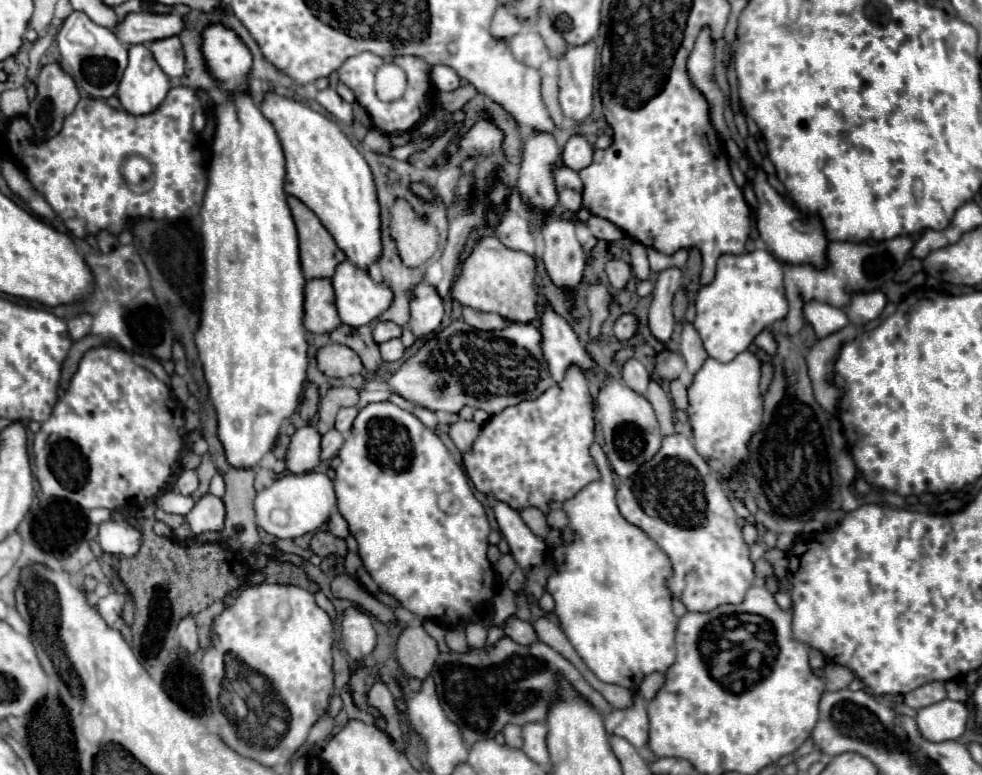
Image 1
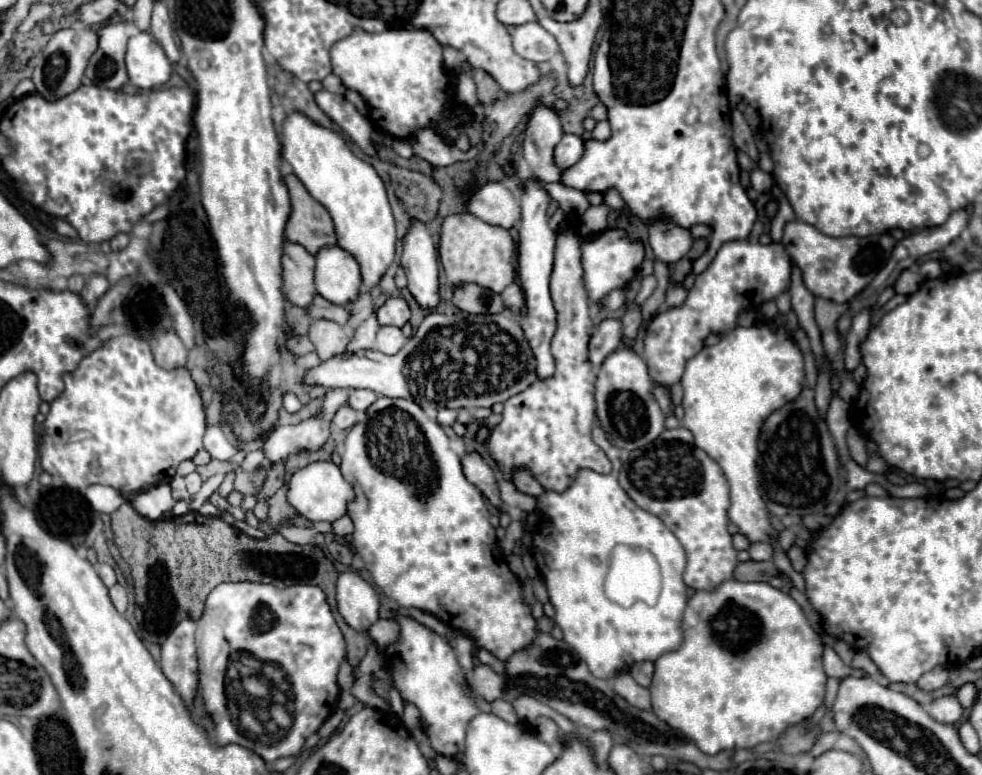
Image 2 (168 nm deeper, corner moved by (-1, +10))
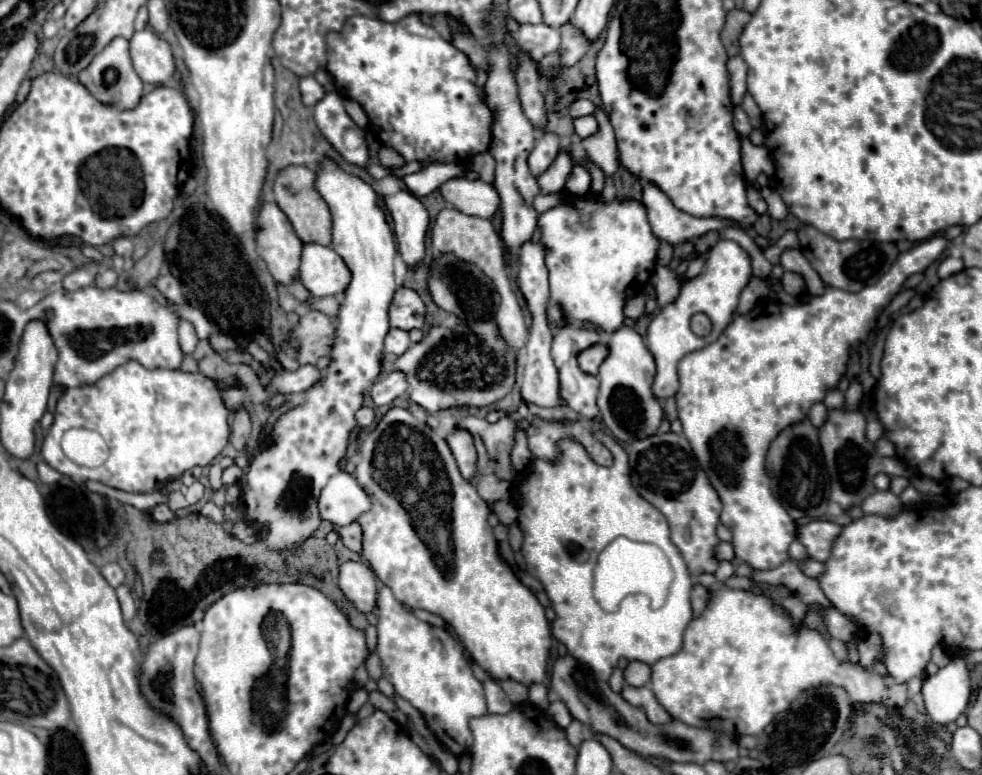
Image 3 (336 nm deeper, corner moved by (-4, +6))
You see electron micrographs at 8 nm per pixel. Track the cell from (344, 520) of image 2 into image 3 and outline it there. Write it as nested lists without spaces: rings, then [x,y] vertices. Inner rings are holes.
[[[352,522],[348,526],[342,526],[338,530],[338,534],[340,534],[340,540],[344,542],[346,548],[350,548],[352,552],[362,554],[362,528],[360,528],[358,522]]]

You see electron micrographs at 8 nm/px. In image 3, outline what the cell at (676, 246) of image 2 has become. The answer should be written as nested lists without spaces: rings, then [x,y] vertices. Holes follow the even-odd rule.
[[[644,180],[642,184],[642,202],[648,210],[648,220],[650,220],[650,226],[654,230],[654,234],[660,238],[660,240],[666,240],[670,244],[678,244],[678,242],[684,242],[684,240],[692,240],[692,238],[698,238],[710,230],[724,230],[728,226],[734,226],[738,228],[740,224],[734,222],[734,220],[728,220],[728,218],[718,218],[718,216],[712,216],[712,218],[696,218],[696,216],[690,216],[682,210],[678,210],[670,198],[652,182]]]

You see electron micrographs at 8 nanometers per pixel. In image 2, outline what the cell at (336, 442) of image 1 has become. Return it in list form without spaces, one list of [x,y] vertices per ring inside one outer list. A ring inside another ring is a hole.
[[[343,406],[343,408],[337,410],[337,414],[333,418],[333,428],[335,430],[347,430],[355,422],[357,422],[357,412],[353,408],[349,408],[349,406]]]

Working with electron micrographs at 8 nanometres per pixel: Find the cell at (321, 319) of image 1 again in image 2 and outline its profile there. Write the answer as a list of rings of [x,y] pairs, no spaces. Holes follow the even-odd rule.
[[[285,242],[283,250],[283,290],[291,304],[299,308],[309,308],[317,290],[315,290],[315,258],[297,244]]]

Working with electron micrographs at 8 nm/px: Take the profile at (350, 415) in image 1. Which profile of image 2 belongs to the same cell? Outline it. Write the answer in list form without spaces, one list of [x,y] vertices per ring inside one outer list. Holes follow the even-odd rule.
[[[351,390],[347,406],[351,406],[353,410],[359,410],[359,412],[365,412],[375,400],[377,400],[377,394],[371,390]]]

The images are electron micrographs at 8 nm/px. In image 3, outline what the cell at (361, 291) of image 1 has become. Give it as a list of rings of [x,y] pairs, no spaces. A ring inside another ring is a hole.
[[[314,242],[304,244],[298,274],[312,296],[340,296],[350,278],[344,260],[330,246]]]

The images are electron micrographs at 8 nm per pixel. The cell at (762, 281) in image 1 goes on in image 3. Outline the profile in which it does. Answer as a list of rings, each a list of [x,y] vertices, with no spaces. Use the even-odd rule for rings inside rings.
[[[720,240],[714,248],[710,248],[706,252],[706,266],[704,266],[702,274],[688,280],[680,288],[678,298],[672,304],[664,306],[652,318],[652,322],[648,326],[648,334],[646,334],[646,344],[648,344],[648,350],[652,352],[652,356],[656,356],[658,372],[656,372],[656,378],[654,378],[654,384],[652,384],[656,398],[670,398],[670,396],[676,394],[676,390],[678,390],[676,366],[682,360],[682,356],[712,344],[724,332],[726,324],[736,314],[740,292],[748,284],[750,274],[752,274],[752,266],[750,266],[750,256],[746,254],[746,250],[742,250],[742,246],[738,242]],[[696,312],[704,312],[714,324],[712,332],[706,338],[698,338],[690,330],[690,318]]]

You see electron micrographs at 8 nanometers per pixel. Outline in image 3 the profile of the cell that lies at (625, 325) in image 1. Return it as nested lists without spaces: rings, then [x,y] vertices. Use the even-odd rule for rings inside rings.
[[[600,342],[596,346],[590,346],[588,350],[584,350],[578,356],[578,366],[580,366],[582,372],[594,376],[594,374],[598,374],[598,366],[606,356],[608,356],[608,348],[604,346],[604,342]]]

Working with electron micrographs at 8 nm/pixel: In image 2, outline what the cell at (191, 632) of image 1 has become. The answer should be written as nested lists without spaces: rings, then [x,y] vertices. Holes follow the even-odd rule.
[[[187,618],[177,624],[161,646],[161,670],[187,704],[191,704],[197,692],[195,632],[197,622]]]

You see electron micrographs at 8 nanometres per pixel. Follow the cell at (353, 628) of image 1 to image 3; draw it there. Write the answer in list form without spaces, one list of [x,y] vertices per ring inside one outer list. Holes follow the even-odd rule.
[[[354,560],[342,562],[338,586],[360,612],[368,614],[376,608],[376,576],[364,562]]]

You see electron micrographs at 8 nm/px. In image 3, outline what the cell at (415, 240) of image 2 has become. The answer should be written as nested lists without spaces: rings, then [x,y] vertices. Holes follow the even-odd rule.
[[[408,190],[384,196],[384,204],[394,222],[398,252],[404,262],[416,266],[424,258],[424,238],[428,230],[428,212],[422,202]]]

